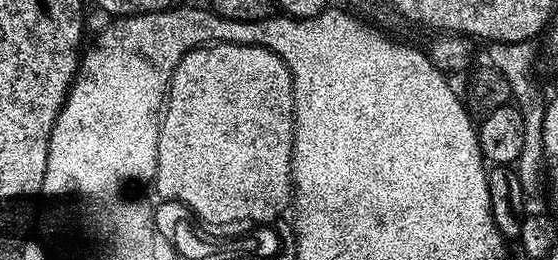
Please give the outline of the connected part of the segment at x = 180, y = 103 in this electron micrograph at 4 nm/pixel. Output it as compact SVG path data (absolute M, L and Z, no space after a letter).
M206 43L181 56L181 62L169 79L169 92L161 115L156 185L158 198L178 201L192 216L194 213L195 216L202 217L209 225L229 225L232 221L273 223L284 209L286 212L290 208L293 196L293 76L281 56L261 45L236 43Z

